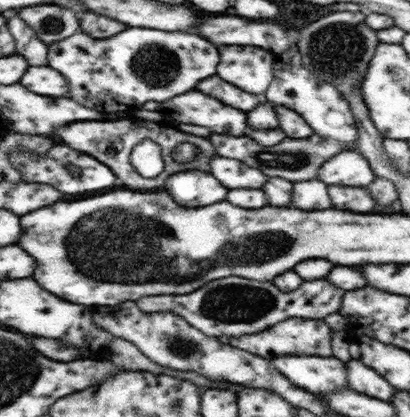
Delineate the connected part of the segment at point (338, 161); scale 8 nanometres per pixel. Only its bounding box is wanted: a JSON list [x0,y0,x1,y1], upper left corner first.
[317,152,375,186]

